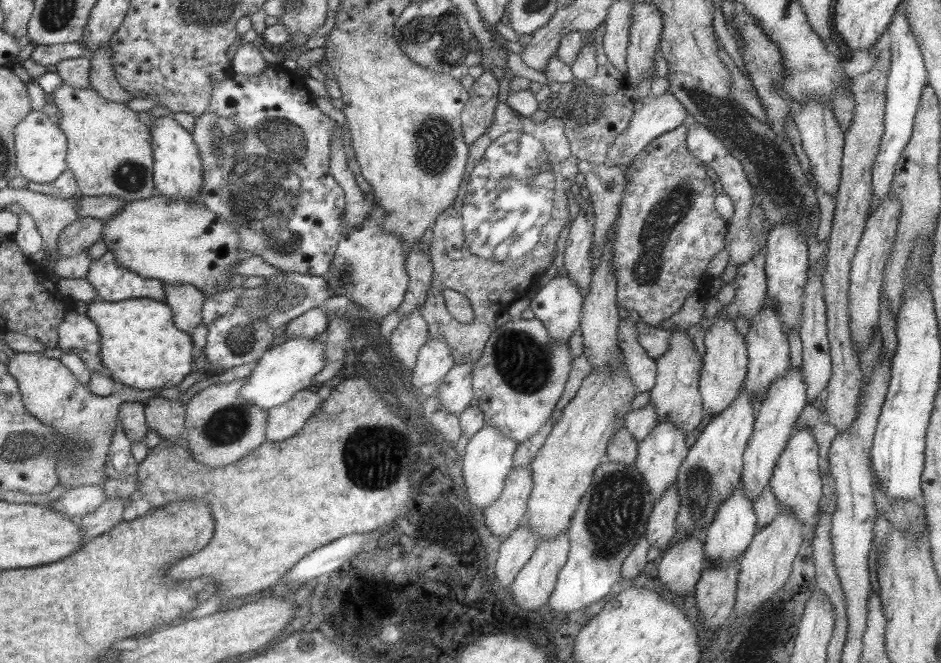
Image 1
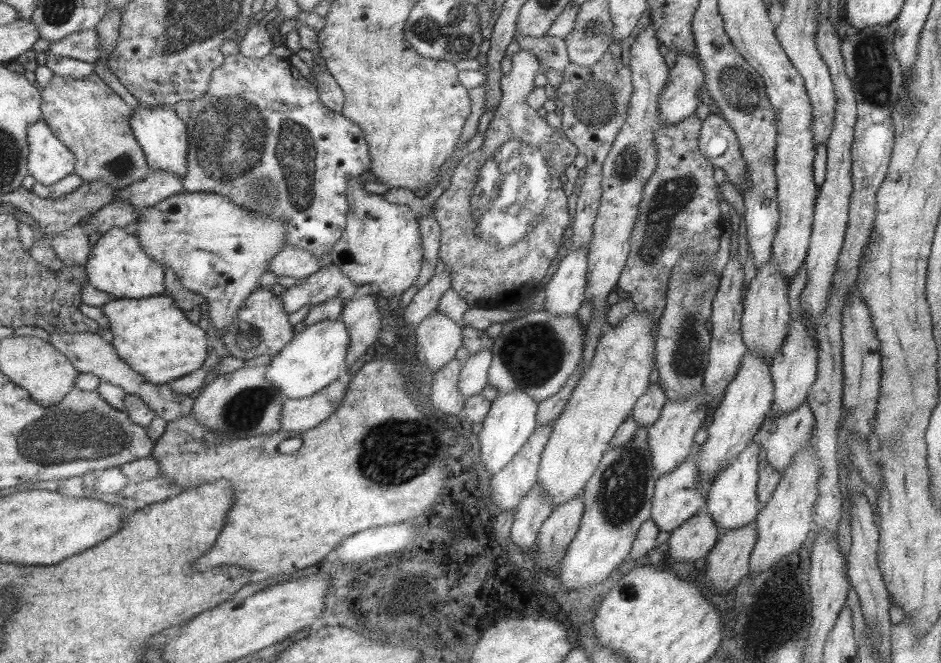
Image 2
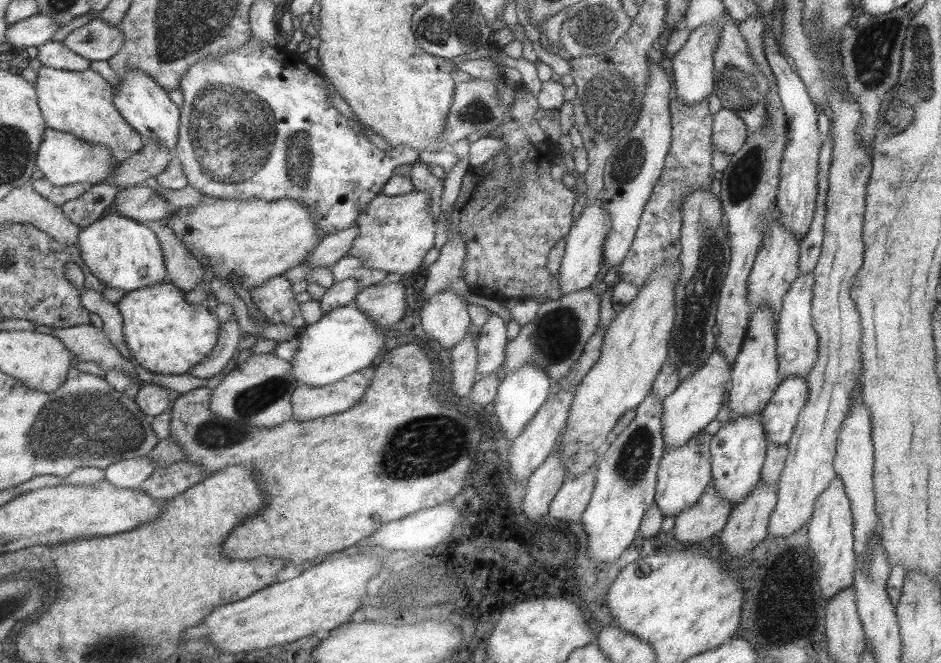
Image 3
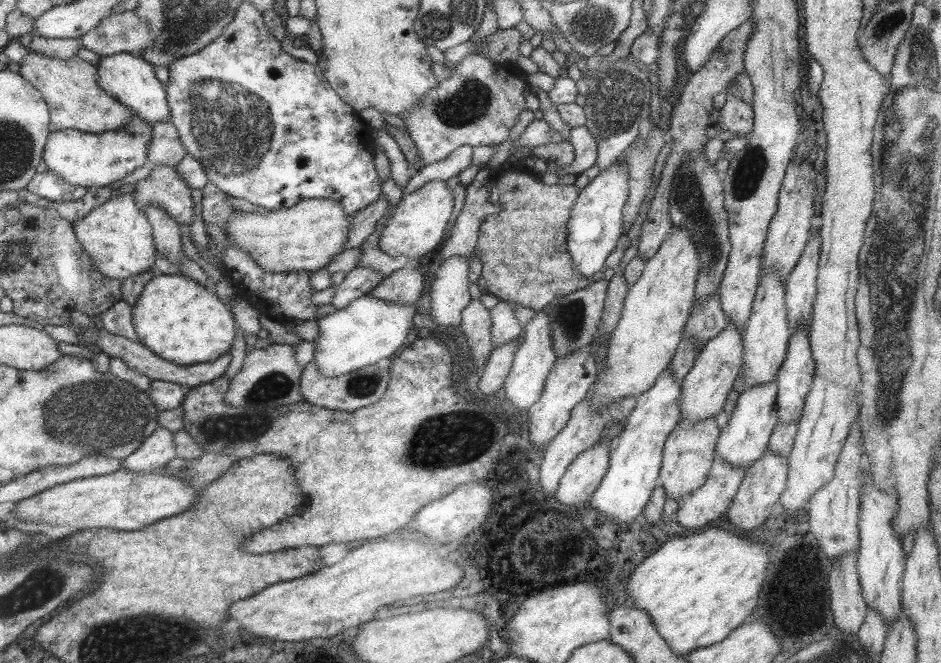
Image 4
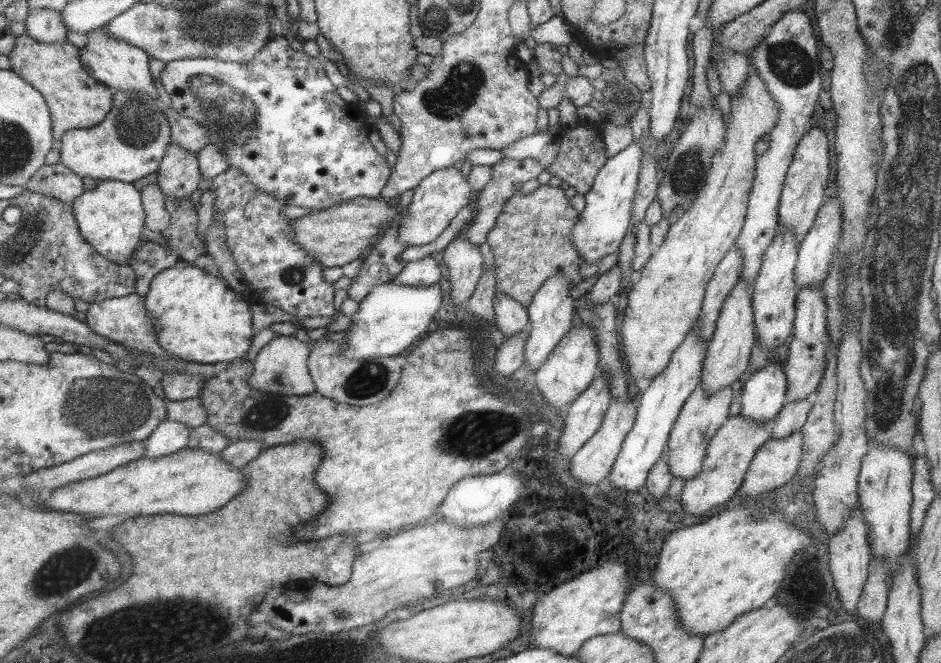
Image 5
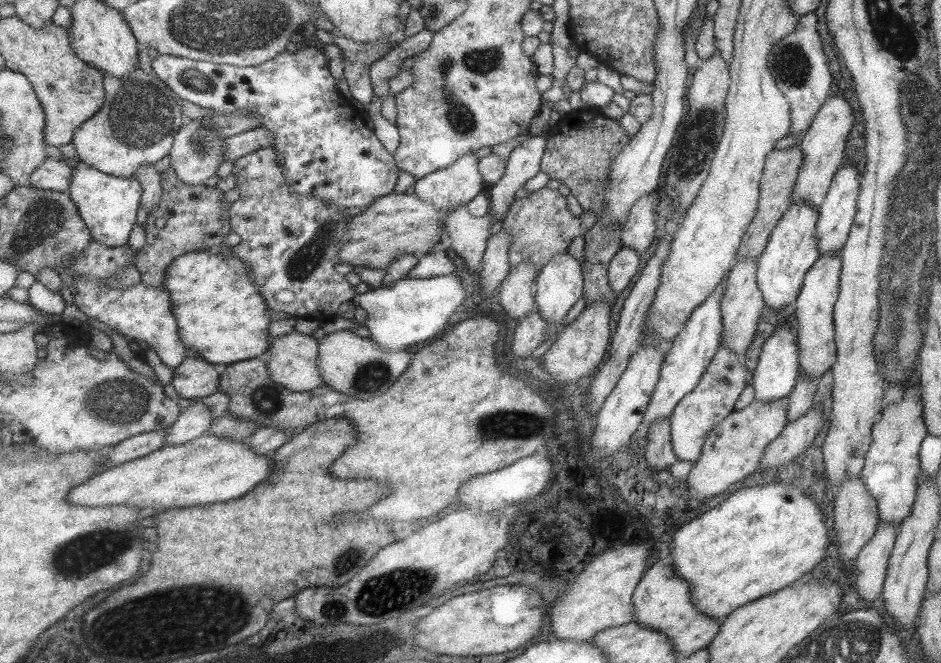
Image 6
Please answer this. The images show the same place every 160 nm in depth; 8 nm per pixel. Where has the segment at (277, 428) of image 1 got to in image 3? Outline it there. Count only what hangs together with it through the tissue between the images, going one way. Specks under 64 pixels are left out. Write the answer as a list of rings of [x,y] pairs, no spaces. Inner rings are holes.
[[[362,372],[347,375],[342,381],[321,388],[299,384],[292,397],[294,418],[309,422],[345,412],[362,401],[367,385],[369,378]]]

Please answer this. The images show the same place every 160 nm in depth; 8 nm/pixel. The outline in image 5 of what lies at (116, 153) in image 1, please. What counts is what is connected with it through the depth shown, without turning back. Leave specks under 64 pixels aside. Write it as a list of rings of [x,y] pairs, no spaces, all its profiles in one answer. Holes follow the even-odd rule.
[[[25,33],[23,36],[16,37],[15,47],[8,58],[12,63],[11,69],[13,71],[21,75],[37,90],[42,91],[47,104],[50,106],[52,122],[54,123],[55,140],[61,141],[67,131],[91,128],[92,126],[101,124],[112,111],[115,91],[106,84],[99,82],[97,78],[89,73],[82,60],[82,50],[74,44],[70,42],[66,42],[65,44],[39,42],[28,33]]]

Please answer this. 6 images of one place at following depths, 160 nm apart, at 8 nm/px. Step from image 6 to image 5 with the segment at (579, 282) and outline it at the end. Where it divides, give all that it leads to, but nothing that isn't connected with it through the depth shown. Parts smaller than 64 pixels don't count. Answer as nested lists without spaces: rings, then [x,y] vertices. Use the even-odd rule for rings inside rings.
[[[557,273],[543,283],[543,286],[534,294],[530,305],[526,306],[530,328],[528,328],[528,337],[522,348],[522,366],[525,368],[537,370],[547,360],[558,342],[562,340],[563,335],[571,328],[575,300],[569,297],[568,292],[572,287],[570,278],[566,278],[565,274]]]

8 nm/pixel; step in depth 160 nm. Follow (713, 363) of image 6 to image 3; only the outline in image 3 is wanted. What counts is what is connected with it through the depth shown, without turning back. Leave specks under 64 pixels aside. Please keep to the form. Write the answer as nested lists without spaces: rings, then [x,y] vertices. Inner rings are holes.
[[[704,431],[695,434],[679,448],[665,448],[658,463],[657,486],[654,489],[654,504],[663,516],[676,517],[697,504],[713,478],[710,474],[710,438]]]

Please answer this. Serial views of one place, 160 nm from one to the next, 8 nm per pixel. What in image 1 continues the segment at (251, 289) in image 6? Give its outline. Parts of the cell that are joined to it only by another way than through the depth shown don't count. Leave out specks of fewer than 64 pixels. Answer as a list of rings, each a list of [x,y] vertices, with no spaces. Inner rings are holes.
[[[150,298],[121,302],[95,300],[89,305],[87,314],[99,327],[101,340],[97,349],[117,387],[128,386],[147,395],[155,388],[178,386],[200,366],[201,358],[191,334],[175,326],[174,311],[166,302]]]

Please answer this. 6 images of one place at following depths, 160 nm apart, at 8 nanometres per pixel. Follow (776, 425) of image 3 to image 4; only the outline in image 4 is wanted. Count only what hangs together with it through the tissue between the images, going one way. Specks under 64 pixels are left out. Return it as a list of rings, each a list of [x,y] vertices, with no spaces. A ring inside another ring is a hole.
[[[798,328],[791,333],[786,348],[785,360],[774,379],[777,382],[778,392],[778,423],[795,423],[802,416],[806,395],[810,392],[810,386],[814,378],[814,366],[812,351],[810,350],[807,330]]]

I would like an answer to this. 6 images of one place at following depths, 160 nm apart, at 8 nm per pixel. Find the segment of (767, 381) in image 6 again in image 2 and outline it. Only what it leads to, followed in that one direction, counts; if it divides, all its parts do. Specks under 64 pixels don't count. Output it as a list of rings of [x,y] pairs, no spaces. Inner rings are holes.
[[[752,442],[738,454],[723,471],[715,477],[708,490],[705,502],[705,508],[715,525],[719,534],[728,529],[739,528],[743,525],[750,525],[758,516],[759,504],[757,497],[758,482],[758,458],[760,447],[757,443]]]

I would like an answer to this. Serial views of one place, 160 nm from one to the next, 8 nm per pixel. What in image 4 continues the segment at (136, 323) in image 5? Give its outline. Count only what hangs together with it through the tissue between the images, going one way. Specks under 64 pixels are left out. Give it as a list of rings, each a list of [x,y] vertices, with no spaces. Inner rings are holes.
[[[121,300],[107,312],[100,315],[103,328],[117,336],[124,336],[132,341],[138,340],[138,331],[134,321],[135,306]]]

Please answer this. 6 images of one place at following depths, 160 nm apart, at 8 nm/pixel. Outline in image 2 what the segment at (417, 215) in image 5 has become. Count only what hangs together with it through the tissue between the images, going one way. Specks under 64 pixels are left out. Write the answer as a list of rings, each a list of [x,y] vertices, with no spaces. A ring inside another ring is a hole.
[[[353,177],[347,182],[349,212],[346,214],[346,228],[343,236],[332,249],[332,262],[342,268],[344,276],[355,286],[373,284],[377,286],[376,296],[390,298],[405,292],[417,278],[421,268],[421,247],[418,222],[414,212],[407,205],[389,204],[379,194],[366,191]]]

